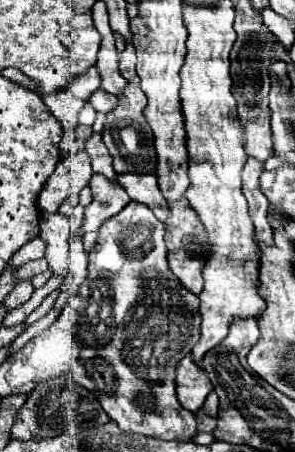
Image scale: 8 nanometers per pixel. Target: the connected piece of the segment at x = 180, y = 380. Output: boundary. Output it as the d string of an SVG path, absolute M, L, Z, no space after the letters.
M191 355L183 357L177 365L177 399L179 403L197 413L197 409L203 405L205 397L213 391L213 385L203 369L199 369Z

